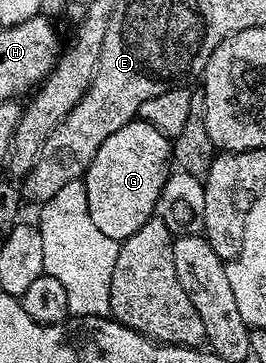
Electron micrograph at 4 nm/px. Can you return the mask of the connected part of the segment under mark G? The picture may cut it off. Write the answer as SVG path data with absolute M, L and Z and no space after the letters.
M137 118L104 140L84 177L92 222L108 238L119 242L136 232L155 213L158 198L172 166L169 137Z

